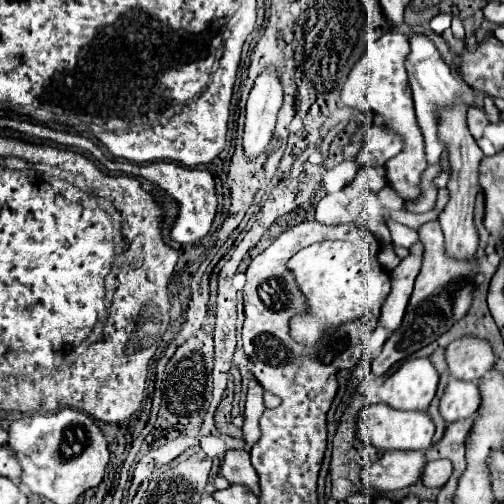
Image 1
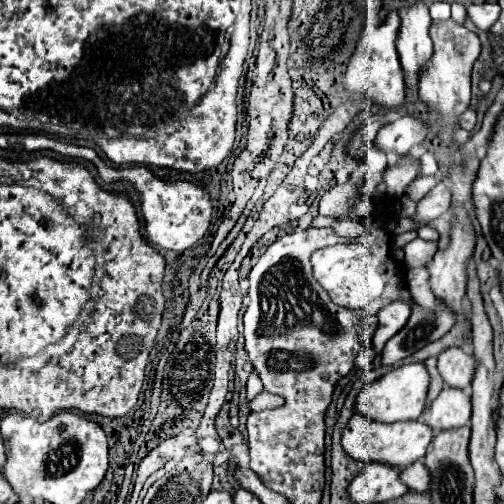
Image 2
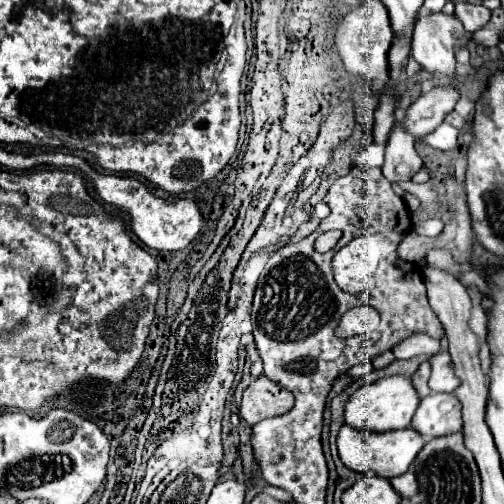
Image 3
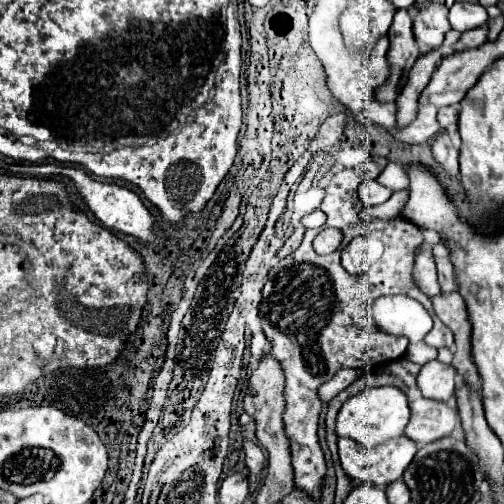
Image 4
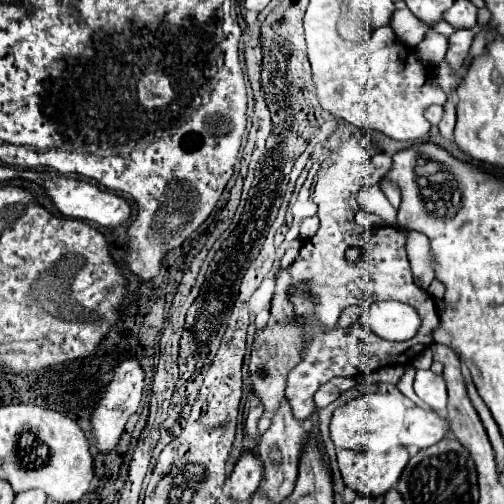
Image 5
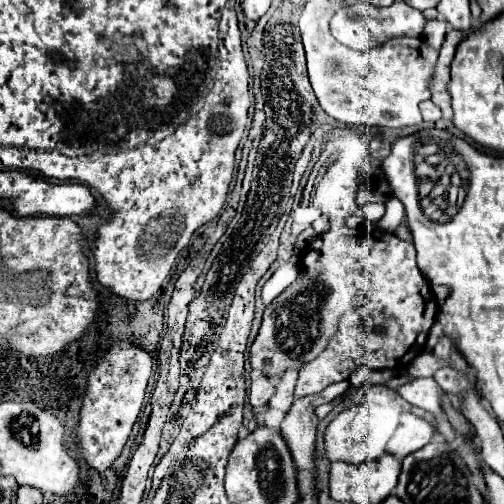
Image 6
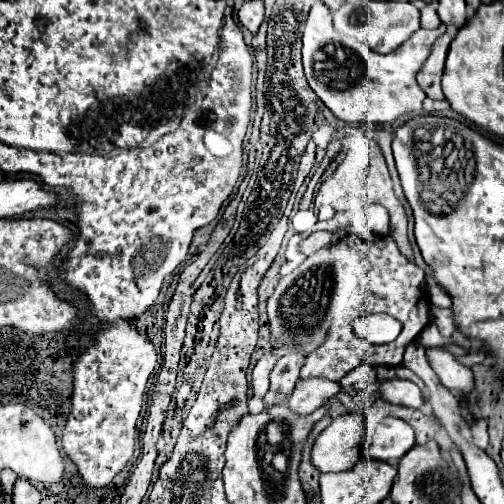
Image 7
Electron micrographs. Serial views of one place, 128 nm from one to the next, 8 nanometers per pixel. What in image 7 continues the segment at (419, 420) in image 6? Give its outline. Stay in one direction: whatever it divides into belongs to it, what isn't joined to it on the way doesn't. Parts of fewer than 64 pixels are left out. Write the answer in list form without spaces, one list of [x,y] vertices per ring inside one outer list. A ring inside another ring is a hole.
[[[388,416],[388,418],[384,418],[384,422],[376,430],[376,434],[370,438],[370,442],[364,444],[364,456],[370,460],[396,462],[414,444],[416,444],[414,428],[402,418]]]

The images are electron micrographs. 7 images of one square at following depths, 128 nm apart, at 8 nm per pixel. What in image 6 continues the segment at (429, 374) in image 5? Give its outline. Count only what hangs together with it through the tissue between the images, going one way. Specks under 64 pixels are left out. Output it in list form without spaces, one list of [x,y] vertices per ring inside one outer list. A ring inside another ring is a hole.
[[[412,378],[410,382],[406,382],[398,388],[398,394],[418,408],[424,408],[438,416],[444,414],[444,408],[442,408],[444,392],[436,384],[434,378]]]

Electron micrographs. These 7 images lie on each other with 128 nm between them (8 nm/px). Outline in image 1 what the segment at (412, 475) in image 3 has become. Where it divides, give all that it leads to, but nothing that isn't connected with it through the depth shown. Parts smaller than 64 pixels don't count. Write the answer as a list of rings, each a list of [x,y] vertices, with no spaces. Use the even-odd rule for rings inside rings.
[[[432,460],[426,464],[422,482],[430,488],[442,488],[448,482],[448,476],[452,474],[452,462],[450,460]]]

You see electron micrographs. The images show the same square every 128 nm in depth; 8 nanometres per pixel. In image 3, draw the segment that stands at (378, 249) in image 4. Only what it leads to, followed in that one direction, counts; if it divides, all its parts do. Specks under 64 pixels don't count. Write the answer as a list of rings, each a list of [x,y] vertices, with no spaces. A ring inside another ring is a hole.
[[[358,236],[334,254],[332,276],[336,284],[352,296],[372,292],[378,260],[380,250],[376,240],[372,236]]]

